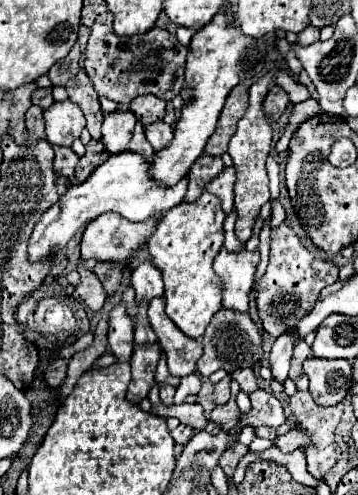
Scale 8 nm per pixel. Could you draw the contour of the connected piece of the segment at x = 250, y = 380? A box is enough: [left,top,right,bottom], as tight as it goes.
[232,369,258,393]

